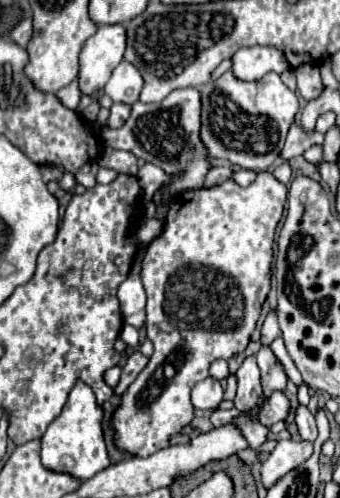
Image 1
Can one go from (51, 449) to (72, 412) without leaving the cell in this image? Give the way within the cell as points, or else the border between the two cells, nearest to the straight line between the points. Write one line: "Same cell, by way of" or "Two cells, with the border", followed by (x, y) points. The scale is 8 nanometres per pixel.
Same cell, by way of (52, 450), (70, 450)

